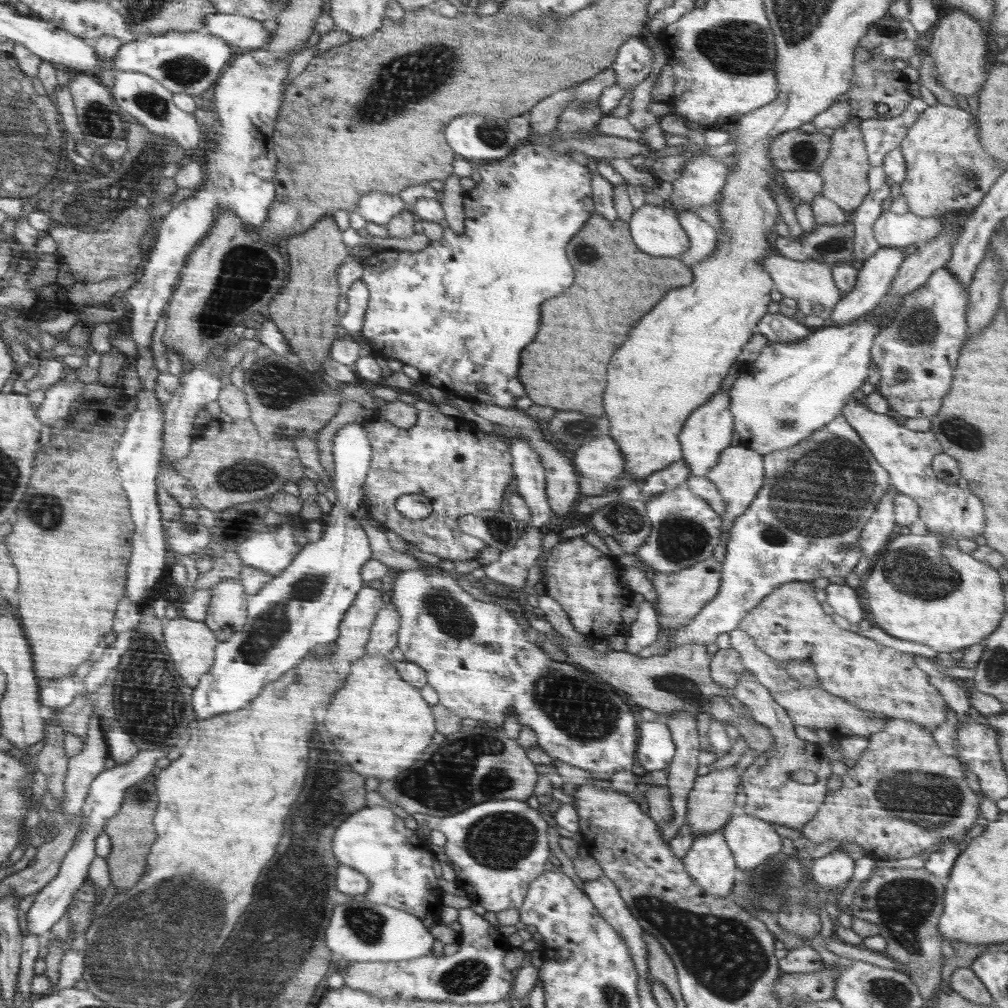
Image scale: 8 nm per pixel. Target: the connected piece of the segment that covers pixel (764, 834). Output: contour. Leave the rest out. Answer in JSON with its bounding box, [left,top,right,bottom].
[722,814,782,870]

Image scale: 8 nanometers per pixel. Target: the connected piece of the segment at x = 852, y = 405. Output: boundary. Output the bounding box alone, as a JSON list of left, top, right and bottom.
[841,397,982,539]

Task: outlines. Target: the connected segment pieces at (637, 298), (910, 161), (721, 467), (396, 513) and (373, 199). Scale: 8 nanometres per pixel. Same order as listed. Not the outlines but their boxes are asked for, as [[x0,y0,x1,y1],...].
[[524,213,693,414],[899,104,1003,218],[705,445,765,544],[364,411,515,560],[357,191,408,225]]

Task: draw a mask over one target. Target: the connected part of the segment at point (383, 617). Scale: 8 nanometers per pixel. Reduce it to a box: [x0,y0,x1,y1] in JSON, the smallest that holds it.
[366,602,400,656]

